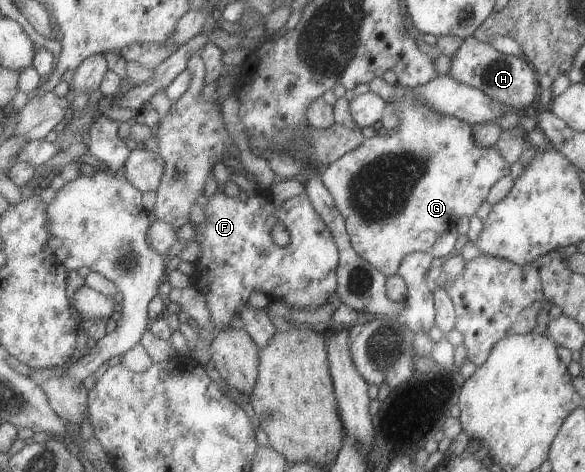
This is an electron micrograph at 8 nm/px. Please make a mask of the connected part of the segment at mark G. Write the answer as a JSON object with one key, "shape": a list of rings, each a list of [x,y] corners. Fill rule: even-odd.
{"shape":[[[395,83],[394,88],[392,88],[392,96],[390,96],[387,105],[391,111],[398,116],[398,126],[388,130],[384,136],[374,136],[373,138],[364,139],[357,148],[340,156],[340,158],[334,160],[334,162],[320,171],[320,182],[322,182],[322,186],[328,190],[328,194],[332,196],[333,206],[336,206],[336,211],[344,220],[351,247],[361,259],[364,259],[369,265],[372,265],[372,268],[375,268],[386,278],[396,275],[399,262],[405,254],[414,251],[429,252],[436,238],[438,238],[444,230],[450,230],[451,227],[454,227],[457,219],[463,216],[469,218],[475,215],[480,204],[484,202],[489,189],[500,178],[507,176],[510,170],[510,166],[506,163],[506,160],[504,160],[493,147],[477,146],[474,143],[471,125],[468,124],[468,122],[454,118],[454,116],[438,114],[438,112],[434,112],[434,108],[430,110],[428,106],[424,106],[424,104],[420,104],[418,100],[412,98],[410,88],[404,88],[404,86]]]}

